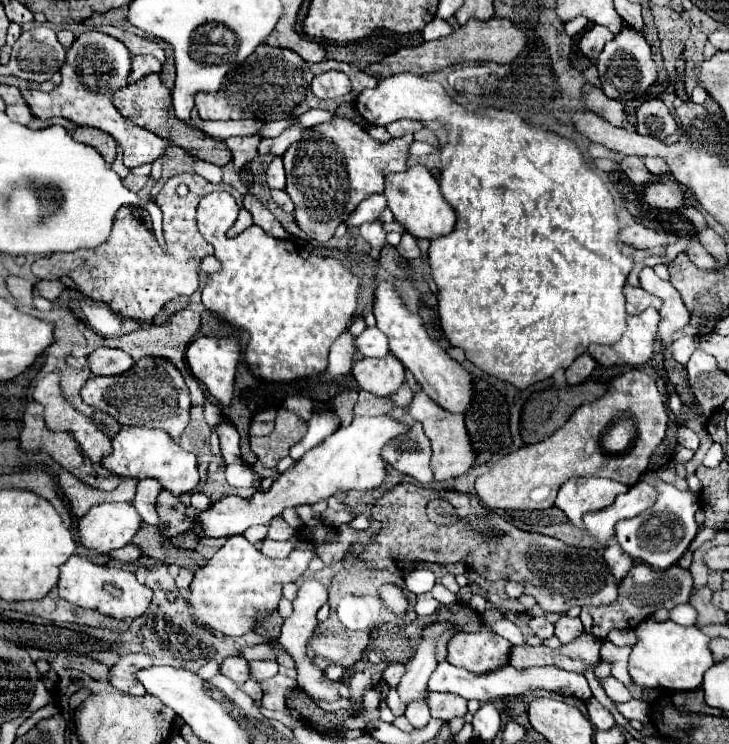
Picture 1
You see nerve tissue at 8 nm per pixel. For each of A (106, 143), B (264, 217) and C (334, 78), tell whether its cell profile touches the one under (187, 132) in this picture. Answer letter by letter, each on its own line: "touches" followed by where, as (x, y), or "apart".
A: apart
B: apart
C: apart

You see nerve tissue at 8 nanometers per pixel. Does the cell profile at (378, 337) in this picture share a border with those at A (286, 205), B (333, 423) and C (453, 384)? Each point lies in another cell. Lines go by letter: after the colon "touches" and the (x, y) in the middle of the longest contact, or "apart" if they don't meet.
A: apart
B: apart
C: touches (387, 337)

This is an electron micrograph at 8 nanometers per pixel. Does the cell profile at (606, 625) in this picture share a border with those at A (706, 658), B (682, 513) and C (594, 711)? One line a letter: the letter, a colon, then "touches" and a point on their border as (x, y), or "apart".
A: touches (641, 621)
B: touches (654, 566)
C: apart

